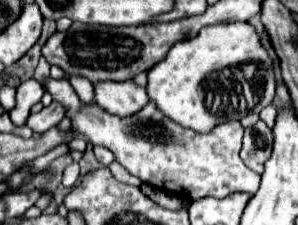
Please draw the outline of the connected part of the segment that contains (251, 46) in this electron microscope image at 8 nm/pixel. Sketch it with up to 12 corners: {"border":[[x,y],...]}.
{"border":[[249,22],[205,26],[149,70],[177,124],[235,120],[235,72],[271,70]]}

